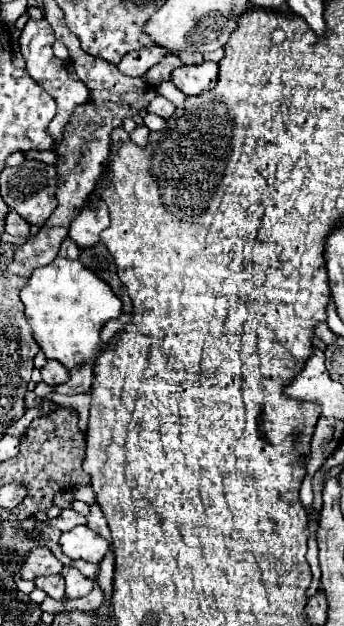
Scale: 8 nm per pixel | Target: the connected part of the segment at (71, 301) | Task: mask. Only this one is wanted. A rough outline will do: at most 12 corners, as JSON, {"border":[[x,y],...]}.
{"border":[[78,260],[36,268],[20,292],[48,360],[68,370],[98,352],[122,314]]}

